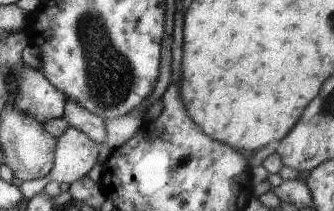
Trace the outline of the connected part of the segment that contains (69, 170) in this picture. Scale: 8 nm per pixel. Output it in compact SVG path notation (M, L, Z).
M68 128L57 138L57 170L49 174L56 185L63 182L72 185L84 178L98 162L101 146L97 145L81 130Z

